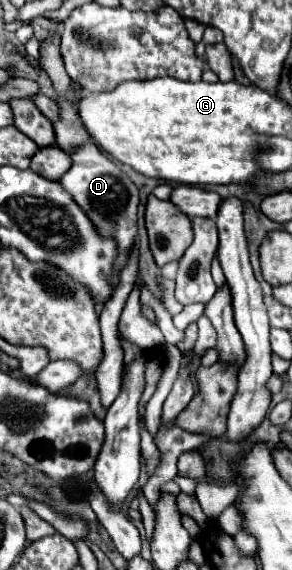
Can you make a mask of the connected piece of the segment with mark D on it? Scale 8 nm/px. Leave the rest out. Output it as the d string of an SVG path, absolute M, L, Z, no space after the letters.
M87 143L71 151L73 165L59 181L63 189L75 199L75 203L85 211L85 215L95 223L99 235L107 239L115 239L119 247L119 255L115 261L115 271L121 271L127 265L129 251L135 245L137 239L137 205L139 205L139 191L135 183L121 171L121 167L115 161L109 161L107 155L103 155L95 143Z

